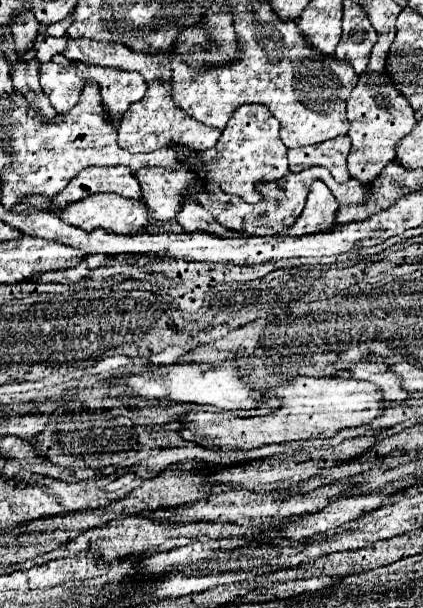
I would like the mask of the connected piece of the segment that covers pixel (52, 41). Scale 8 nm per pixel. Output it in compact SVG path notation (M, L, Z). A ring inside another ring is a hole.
M46 35L44 41L40 41L40 45L38 45L38 61L46 63L52 59L52 55L62 53L62 51L64 51L64 37L56 39L56 37Z

